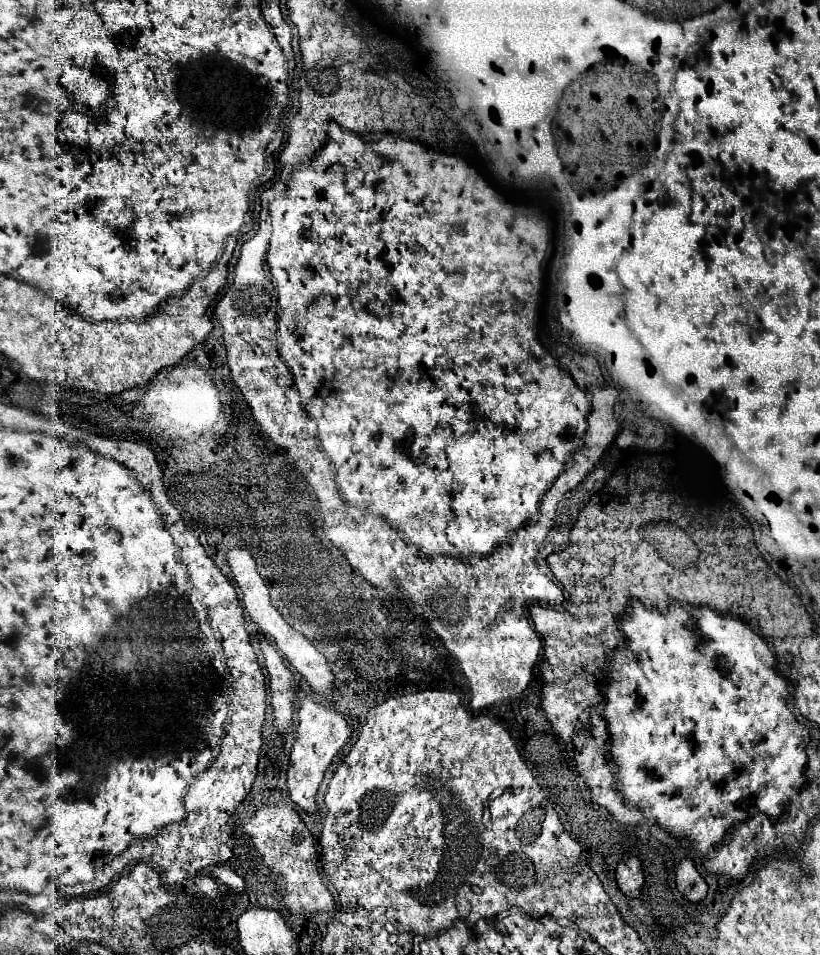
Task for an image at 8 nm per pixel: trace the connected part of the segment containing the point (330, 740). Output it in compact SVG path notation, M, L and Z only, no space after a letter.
M306 696L300 710L298 710L298 736L296 742L292 746L292 754L290 754L290 768L288 768L288 792L290 792L290 800L300 806L304 812L314 814L318 812L316 806L316 792L318 786L324 778L326 768L330 766L332 758L342 750L342 746L348 742L350 738L350 728L346 724L346 720L334 710L334 708L326 708L322 706L314 696Z

